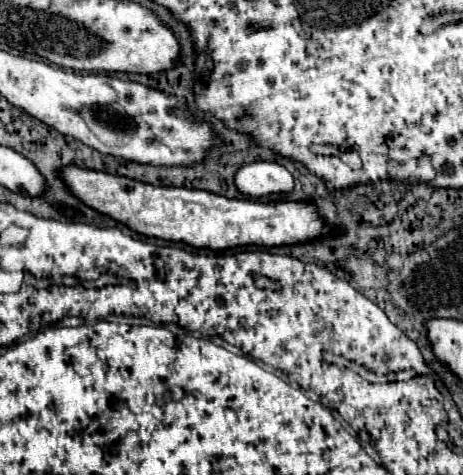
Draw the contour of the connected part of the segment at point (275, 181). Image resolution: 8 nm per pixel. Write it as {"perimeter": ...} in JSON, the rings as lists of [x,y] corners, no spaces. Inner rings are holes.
{"perimeter":[[[253,162],[237,172],[235,186],[249,198],[289,194],[293,190],[293,176],[277,162]]]}

